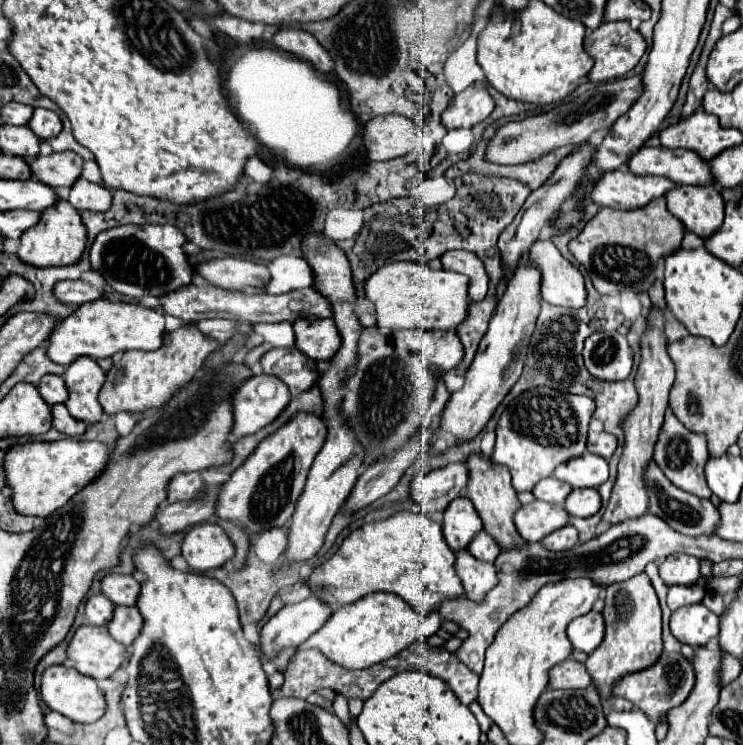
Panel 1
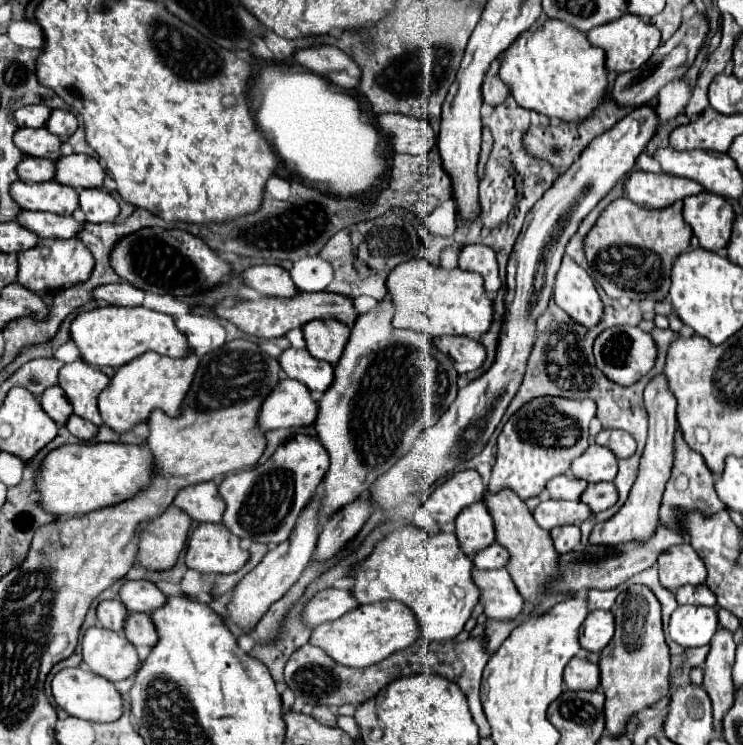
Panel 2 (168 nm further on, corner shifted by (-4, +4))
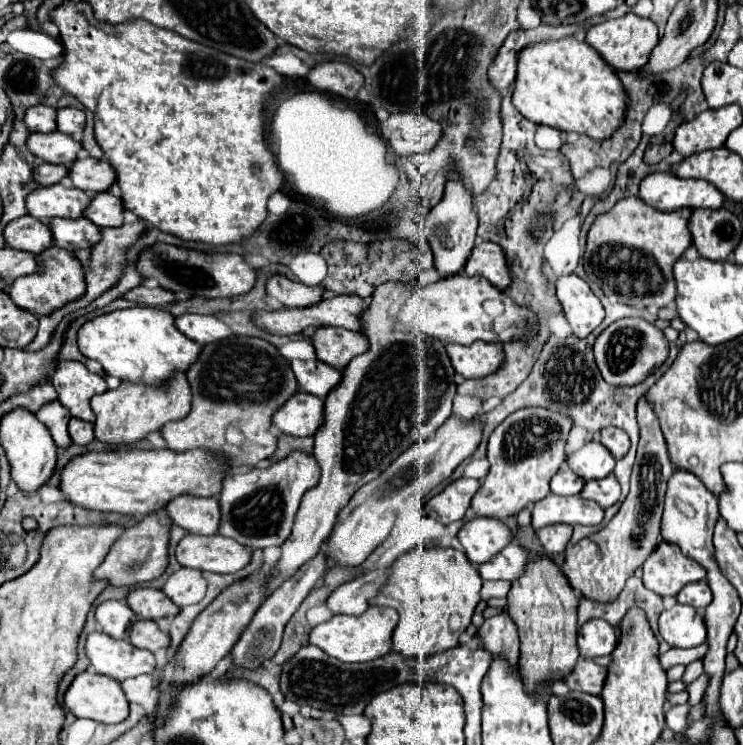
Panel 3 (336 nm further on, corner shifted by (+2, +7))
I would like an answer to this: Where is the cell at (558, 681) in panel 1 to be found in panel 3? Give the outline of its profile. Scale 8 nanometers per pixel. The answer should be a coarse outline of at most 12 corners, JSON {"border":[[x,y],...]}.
{"border":[[578,658],[564,676],[570,690],[600,694],[606,668]]}

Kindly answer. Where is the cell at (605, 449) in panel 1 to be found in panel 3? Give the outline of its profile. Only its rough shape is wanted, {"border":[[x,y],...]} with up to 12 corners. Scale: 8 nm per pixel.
{"border":[[604,428],[600,442],[616,460],[624,458],[630,440],[620,428]]}

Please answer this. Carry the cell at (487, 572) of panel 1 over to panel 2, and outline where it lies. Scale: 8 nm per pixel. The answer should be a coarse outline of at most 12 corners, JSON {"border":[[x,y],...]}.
{"border":[[474,569],[484,613],[514,621],[524,599],[506,569]]}

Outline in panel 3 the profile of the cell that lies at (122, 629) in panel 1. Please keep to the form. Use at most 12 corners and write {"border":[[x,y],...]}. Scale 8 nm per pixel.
{"border":[[138,620],[130,628],[136,648],[156,652],[170,644],[154,620]]}

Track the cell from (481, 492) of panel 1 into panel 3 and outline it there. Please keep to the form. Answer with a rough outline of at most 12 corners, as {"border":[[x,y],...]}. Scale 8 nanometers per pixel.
{"border":[[532,526],[508,592],[528,690],[578,660],[578,596]]}

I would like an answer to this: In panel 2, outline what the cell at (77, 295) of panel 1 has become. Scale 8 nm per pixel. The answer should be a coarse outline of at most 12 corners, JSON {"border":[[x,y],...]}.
{"border":[[122,281],[94,289],[98,305],[136,307],[144,291]]}

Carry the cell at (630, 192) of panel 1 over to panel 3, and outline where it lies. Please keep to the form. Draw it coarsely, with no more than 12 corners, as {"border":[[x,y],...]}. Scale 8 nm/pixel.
{"border":[[648,174],[638,196],[656,210],[720,208],[722,192],[704,180]]}

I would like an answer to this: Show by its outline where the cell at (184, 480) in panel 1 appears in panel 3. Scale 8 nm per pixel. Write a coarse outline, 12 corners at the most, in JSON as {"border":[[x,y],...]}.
{"border":[[180,494],[166,504],[174,524],[216,534],[218,498]]}

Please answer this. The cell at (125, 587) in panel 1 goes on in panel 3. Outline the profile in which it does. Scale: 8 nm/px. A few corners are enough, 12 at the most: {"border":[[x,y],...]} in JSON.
{"border":[[132,588],[126,602],[148,620],[178,612],[162,590]]}

